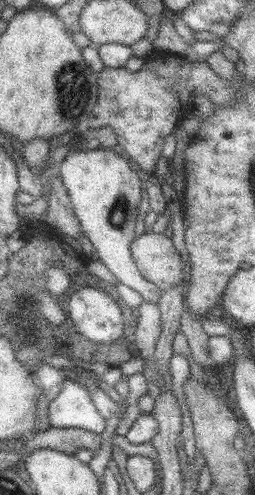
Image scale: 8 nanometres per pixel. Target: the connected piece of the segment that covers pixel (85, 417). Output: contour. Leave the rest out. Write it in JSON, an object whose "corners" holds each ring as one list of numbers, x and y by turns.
{"corners":[[66,380,61,391,48,403,46,419,51,428,79,428,100,434,105,418,95,409,89,393]]}

